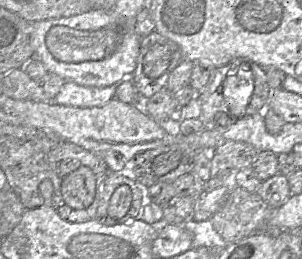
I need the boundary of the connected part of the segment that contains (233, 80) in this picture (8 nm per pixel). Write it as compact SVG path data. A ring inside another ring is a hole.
M234 68L223 83L223 96L229 104L231 113L244 118L243 112L253 92L254 75L249 68Z

